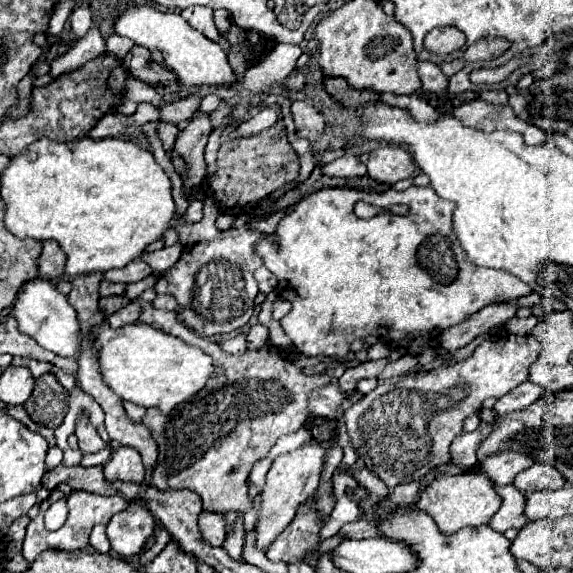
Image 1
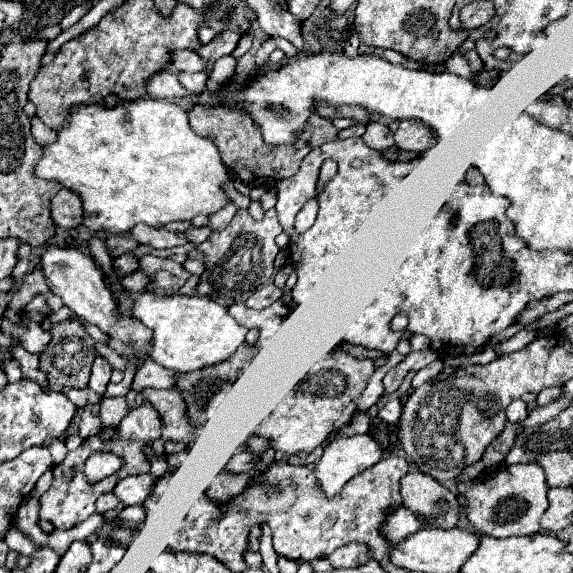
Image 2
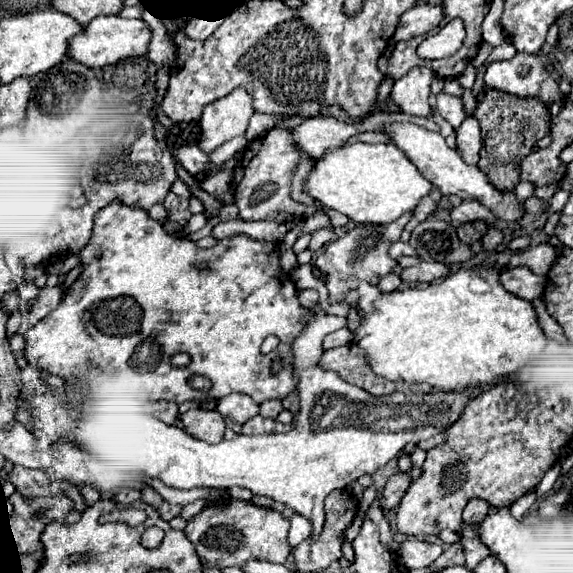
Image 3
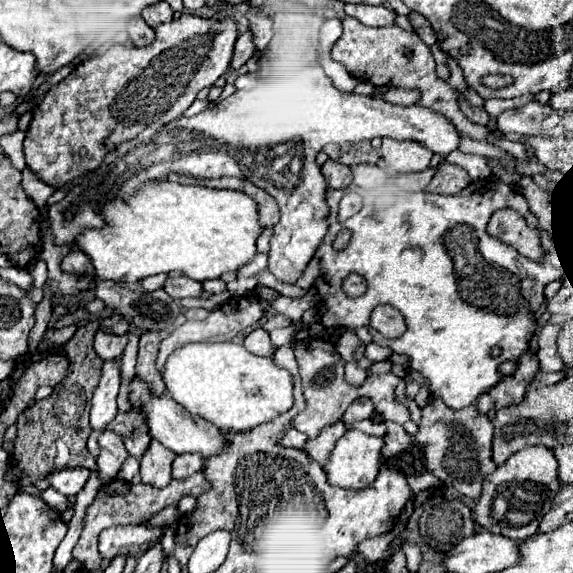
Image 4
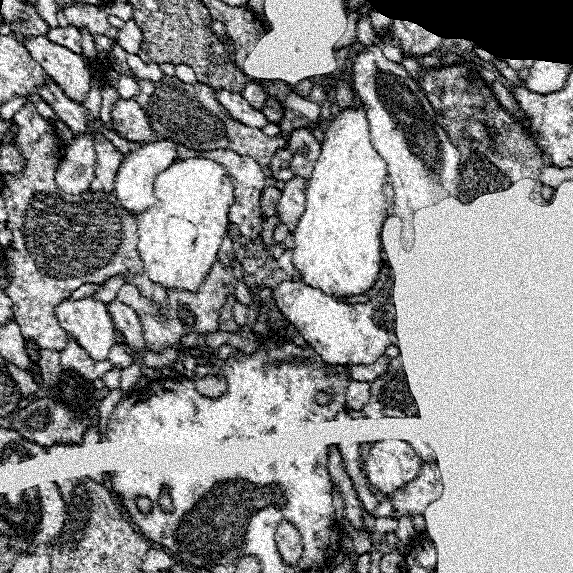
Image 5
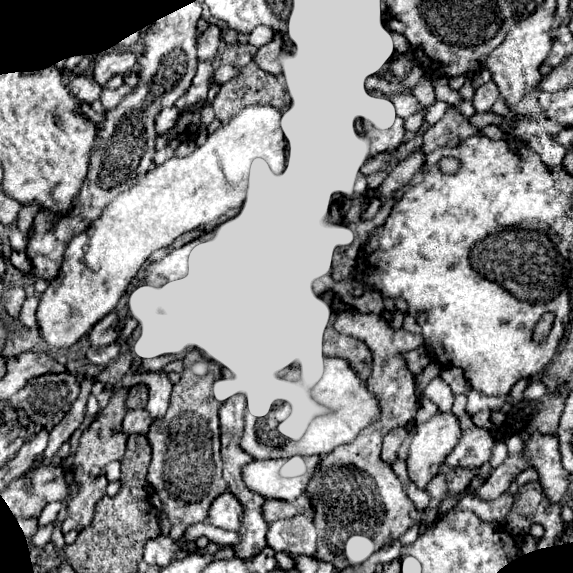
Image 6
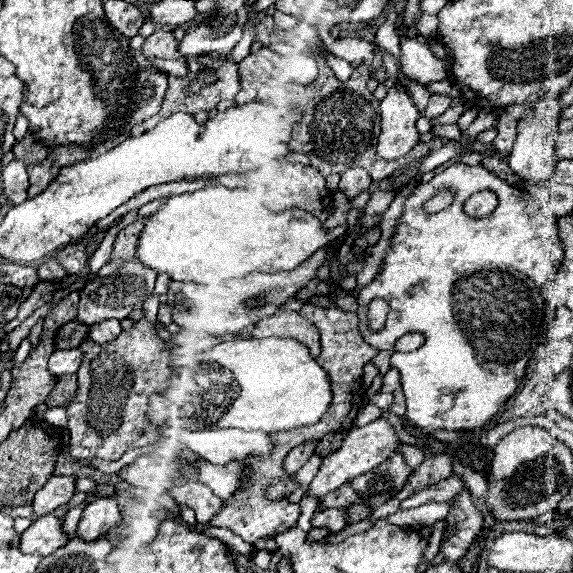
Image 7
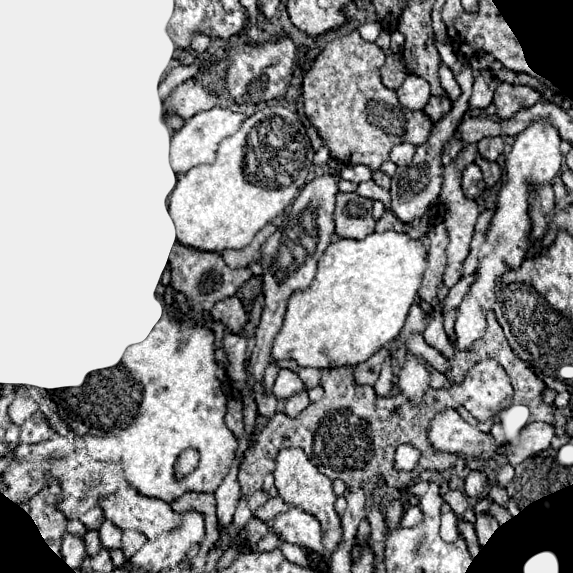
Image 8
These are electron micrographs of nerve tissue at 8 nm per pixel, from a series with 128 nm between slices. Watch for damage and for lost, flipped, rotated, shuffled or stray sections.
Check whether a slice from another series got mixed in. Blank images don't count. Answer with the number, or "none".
none

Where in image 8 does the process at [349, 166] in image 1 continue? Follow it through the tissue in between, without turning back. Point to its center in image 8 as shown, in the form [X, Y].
[293, 406]

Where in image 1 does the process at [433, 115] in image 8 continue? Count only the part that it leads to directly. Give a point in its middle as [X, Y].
[108, 305]

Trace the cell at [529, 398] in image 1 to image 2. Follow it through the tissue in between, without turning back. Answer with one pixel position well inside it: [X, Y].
[551, 394]

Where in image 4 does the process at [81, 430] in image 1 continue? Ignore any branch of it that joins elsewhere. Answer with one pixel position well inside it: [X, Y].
[104, 411]

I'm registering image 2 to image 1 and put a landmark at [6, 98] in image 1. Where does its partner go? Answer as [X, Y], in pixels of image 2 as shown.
[40, 52]

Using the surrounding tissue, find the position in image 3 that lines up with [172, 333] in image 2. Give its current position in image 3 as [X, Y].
[404, 180]

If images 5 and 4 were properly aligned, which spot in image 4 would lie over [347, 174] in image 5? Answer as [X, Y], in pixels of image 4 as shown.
[162, 240]

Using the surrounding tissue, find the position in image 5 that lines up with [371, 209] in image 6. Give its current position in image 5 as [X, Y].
[324, 397]

